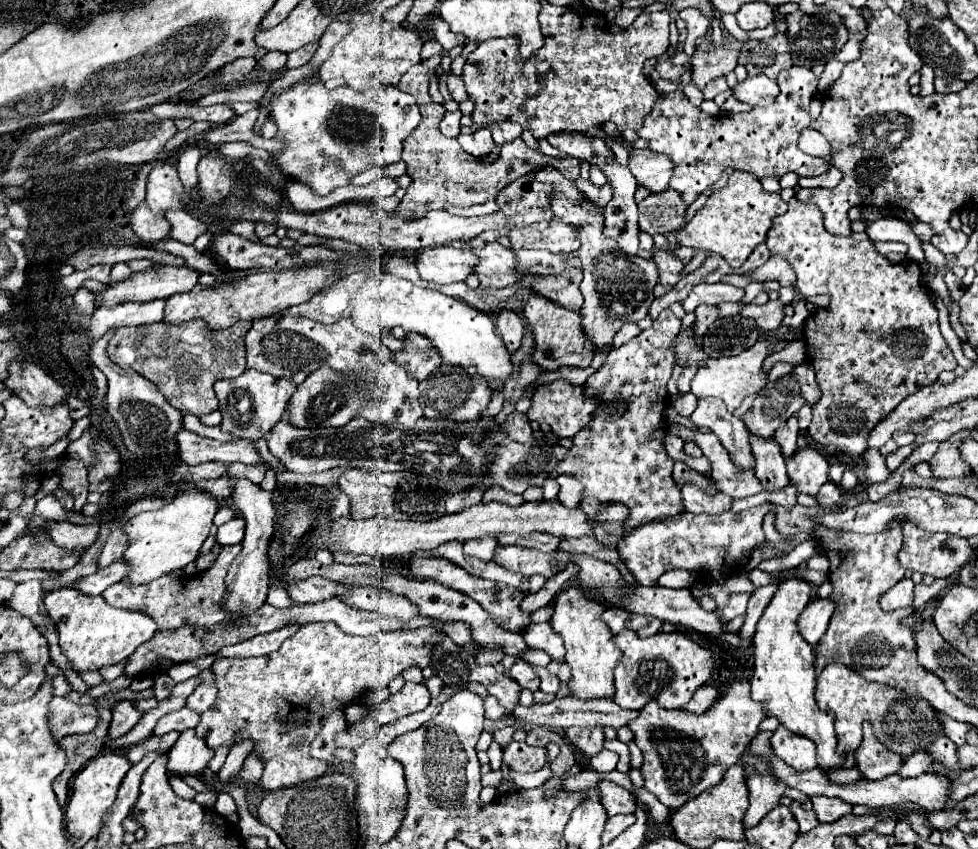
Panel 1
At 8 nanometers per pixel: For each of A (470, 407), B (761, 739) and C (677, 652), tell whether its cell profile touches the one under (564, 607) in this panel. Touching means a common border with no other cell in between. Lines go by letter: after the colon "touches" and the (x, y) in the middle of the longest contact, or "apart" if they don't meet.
A: apart
B: apart
C: touches (616, 664)

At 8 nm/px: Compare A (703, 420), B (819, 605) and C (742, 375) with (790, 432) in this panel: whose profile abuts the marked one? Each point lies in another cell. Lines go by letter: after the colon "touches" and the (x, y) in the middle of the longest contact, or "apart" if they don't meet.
A: apart
B: apart
C: apart

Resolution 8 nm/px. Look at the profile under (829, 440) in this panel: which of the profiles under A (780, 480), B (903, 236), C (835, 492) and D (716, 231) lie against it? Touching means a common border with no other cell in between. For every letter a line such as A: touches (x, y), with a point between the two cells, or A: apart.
A: apart
B: touches (913, 260)
C: apart
D: touches (773, 219)

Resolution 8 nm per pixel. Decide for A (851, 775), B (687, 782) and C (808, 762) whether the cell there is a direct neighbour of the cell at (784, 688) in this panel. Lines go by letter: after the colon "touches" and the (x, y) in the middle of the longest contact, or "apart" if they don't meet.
A: touches (833, 767)
B: touches (756, 700)
C: touches (804, 737)

